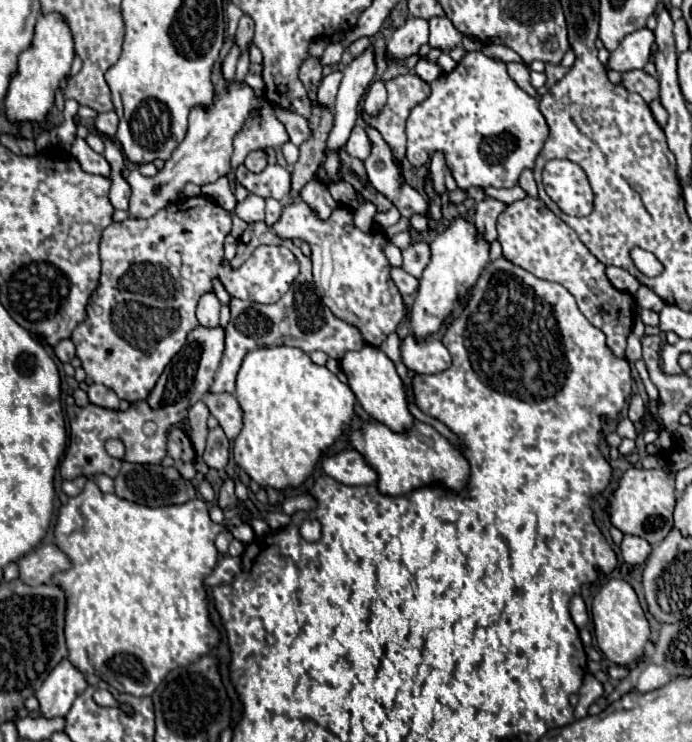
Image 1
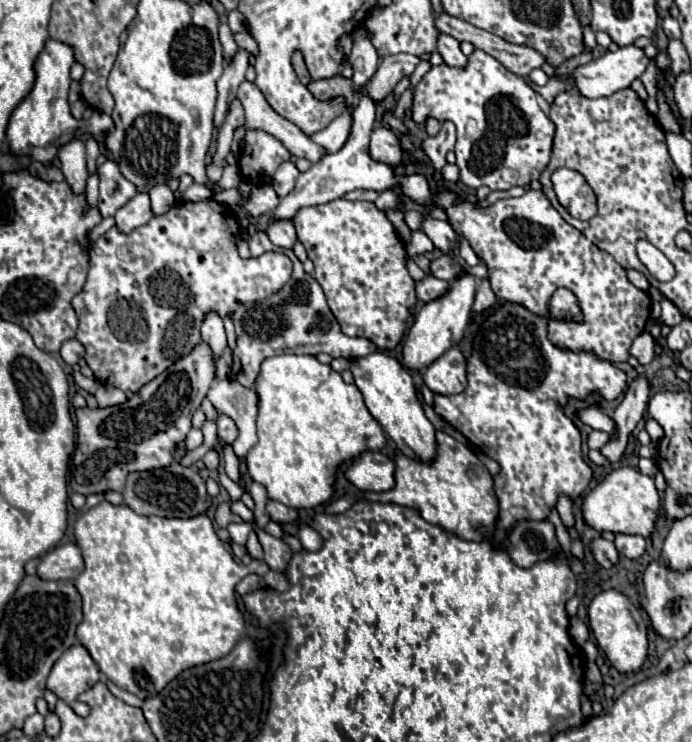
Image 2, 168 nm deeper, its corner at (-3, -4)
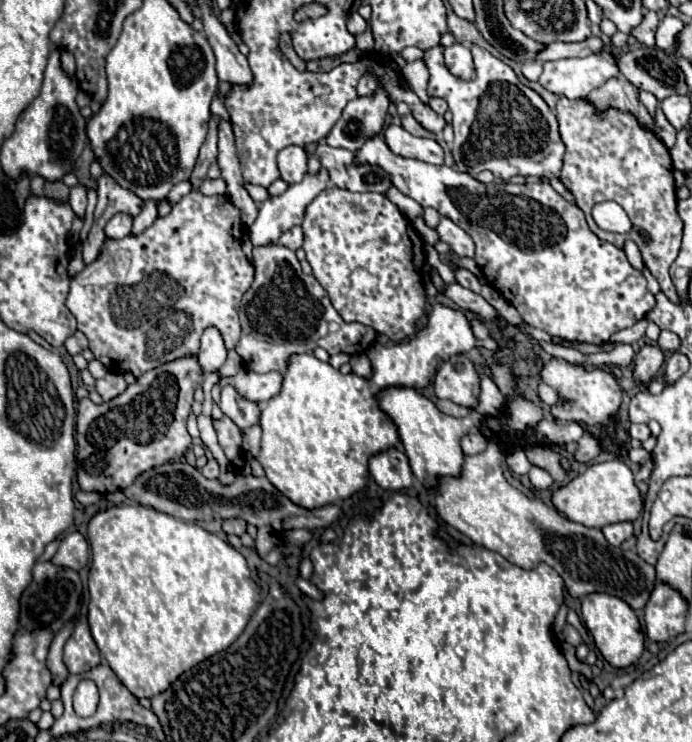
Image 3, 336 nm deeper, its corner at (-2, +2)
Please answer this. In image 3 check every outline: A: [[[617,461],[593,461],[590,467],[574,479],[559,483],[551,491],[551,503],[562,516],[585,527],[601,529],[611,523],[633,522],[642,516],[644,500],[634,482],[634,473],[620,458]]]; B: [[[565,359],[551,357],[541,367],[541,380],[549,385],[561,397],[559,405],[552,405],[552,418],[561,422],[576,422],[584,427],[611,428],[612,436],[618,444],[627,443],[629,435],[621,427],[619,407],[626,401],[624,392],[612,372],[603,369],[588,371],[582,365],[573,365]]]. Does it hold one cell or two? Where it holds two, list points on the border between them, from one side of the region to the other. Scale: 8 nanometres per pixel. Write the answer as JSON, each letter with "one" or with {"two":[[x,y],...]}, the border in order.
{"A":"one","B":"one"}

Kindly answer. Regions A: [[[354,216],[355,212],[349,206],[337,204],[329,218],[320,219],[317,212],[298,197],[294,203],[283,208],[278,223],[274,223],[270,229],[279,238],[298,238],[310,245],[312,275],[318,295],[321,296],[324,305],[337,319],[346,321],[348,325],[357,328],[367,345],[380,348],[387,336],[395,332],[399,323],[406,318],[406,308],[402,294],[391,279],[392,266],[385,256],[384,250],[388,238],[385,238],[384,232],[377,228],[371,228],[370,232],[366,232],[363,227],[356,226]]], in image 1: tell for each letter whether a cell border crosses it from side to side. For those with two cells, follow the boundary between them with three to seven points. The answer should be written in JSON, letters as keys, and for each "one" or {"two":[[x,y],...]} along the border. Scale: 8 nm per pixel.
{"A":"one"}

